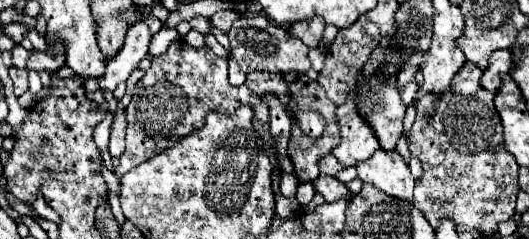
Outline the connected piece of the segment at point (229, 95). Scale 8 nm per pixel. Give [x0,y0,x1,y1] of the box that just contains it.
[115,39,325,191]

